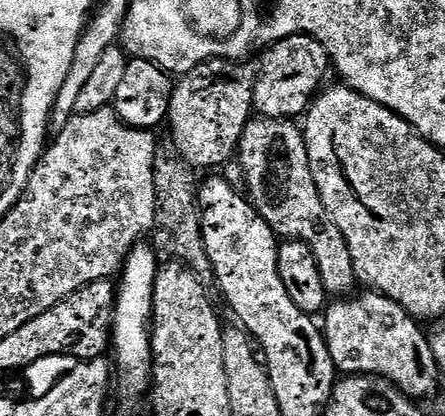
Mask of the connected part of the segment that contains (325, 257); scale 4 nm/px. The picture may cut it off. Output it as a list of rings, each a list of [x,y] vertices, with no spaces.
[[[275,117],[250,120],[241,136],[239,161],[240,157],[241,169],[245,172],[245,181],[249,184],[248,192],[251,194],[253,206],[257,208],[261,218],[273,228],[278,238],[307,243],[307,247],[311,247],[311,251],[319,263],[319,276],[323,279],[326,294],[333,299],[348,298],[356,290],[353,288],[358,288],[359,285],[355,275],[355,263],[351,259],[351,247],[347,247],[347,239],[343,239],[343,231],[339,231],[339,227],[335,227],[335,223],[329,218],[329,212],[323,207],[319,187],[315,187],[315,179],[311,175],[309,148],[305,142],[302,126],[292,120]]]

